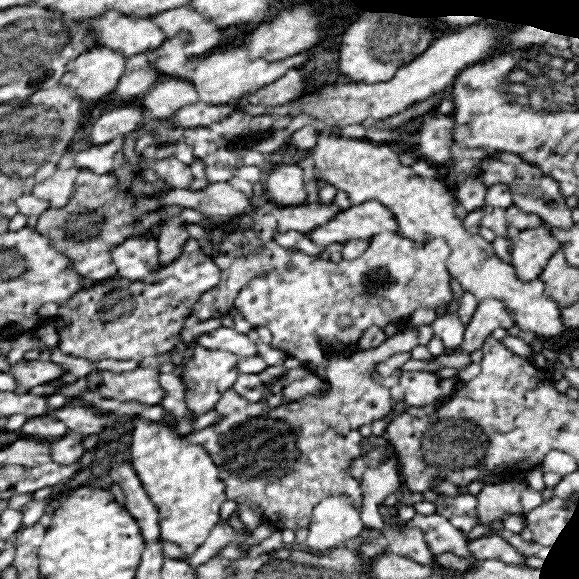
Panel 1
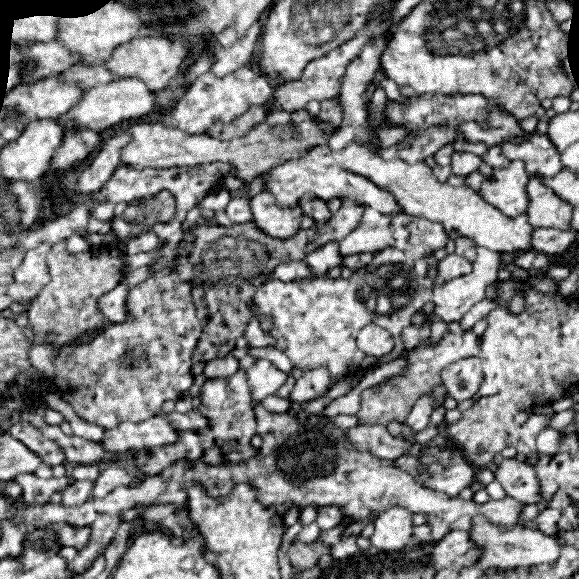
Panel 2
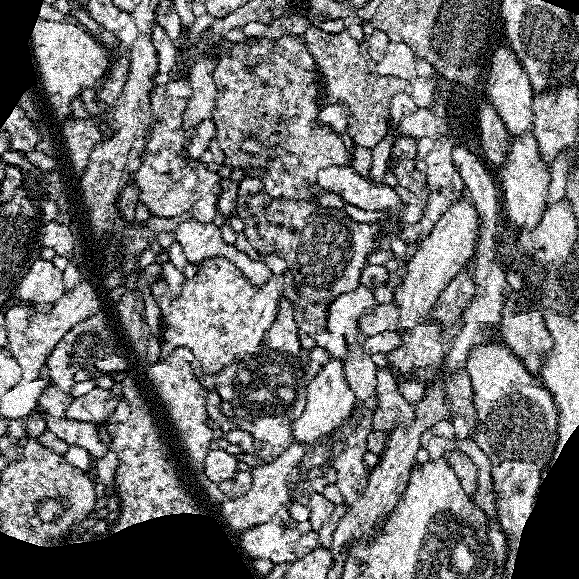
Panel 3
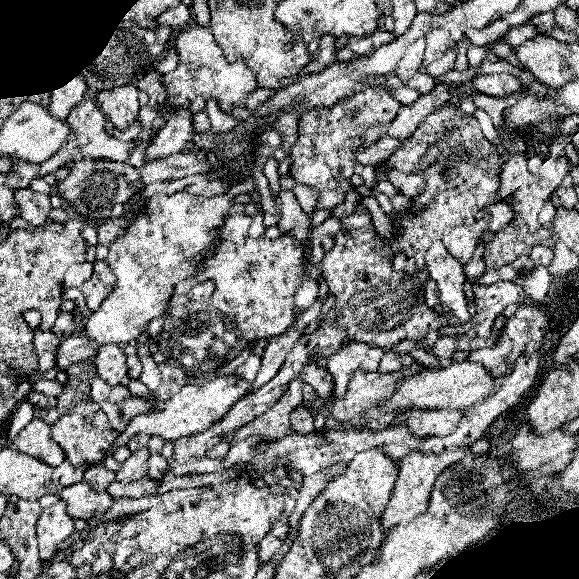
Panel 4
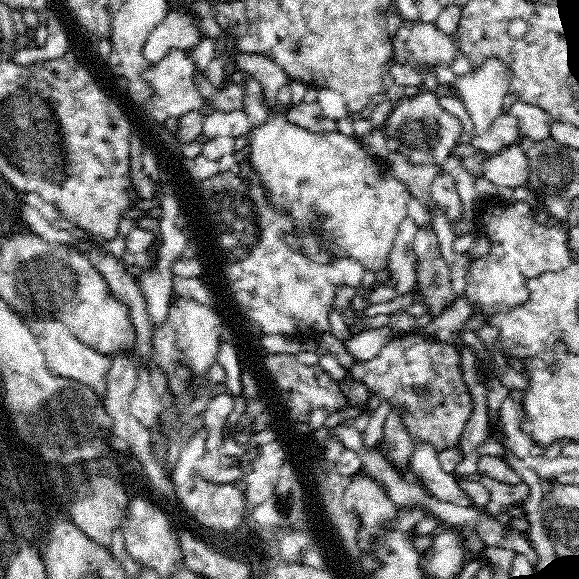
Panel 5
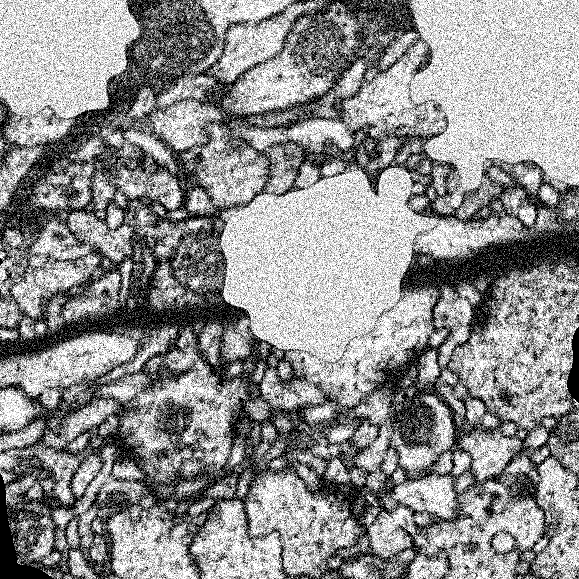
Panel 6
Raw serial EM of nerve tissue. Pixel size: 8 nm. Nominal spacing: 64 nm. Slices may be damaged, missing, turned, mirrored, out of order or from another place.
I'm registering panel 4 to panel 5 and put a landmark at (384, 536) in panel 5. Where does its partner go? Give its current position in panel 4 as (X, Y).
(485, 137)

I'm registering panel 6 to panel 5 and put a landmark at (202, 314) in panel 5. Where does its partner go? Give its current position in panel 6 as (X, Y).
(261, 183)

